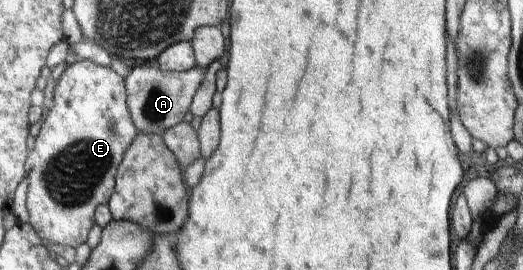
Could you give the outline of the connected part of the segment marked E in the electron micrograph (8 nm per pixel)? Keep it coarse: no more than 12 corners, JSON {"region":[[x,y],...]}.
{"region":[[68,65],[27,157],[30,225],[76,249],[137,136],[125,78]]}

